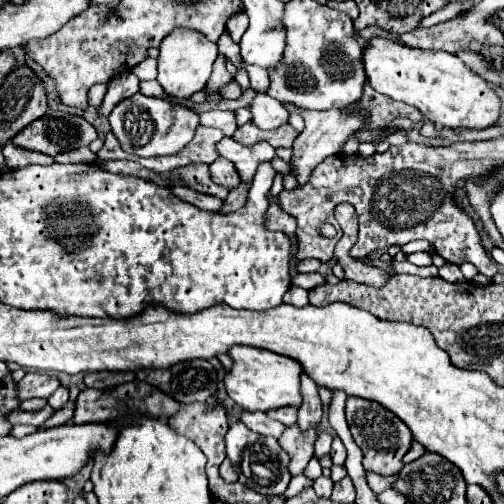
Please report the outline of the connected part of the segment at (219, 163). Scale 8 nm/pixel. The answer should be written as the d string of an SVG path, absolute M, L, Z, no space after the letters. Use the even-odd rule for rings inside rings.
M219 157L217 161L213 161L213 163L209 165L209 169L211 169L211 179L213 179L215 183L219 183L219 185L229 187L229 189L237 187L239 181L241 181L235 165L233 165L231 161L223 159L223 157Z

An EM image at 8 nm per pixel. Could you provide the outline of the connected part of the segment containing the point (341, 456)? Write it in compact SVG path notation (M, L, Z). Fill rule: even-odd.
M339 437L333 441L333 447L331 447L331 459L333 459L333 463L335 463L335 465L343 465L343 463L345 463L345 459L347 459L345 445L343 445L343 441L341 441Z

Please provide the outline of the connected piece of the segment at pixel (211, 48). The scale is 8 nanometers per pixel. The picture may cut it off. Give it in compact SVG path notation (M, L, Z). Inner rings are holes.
M175 29L169 33L161 45L159 45L159 57L157 57L157 81L163 85L165 93L175 95L175 97L191 97L193 93L201 91L211 77L211 67L213 61L217 59L217 43L209 41L203 33L197 33L195 29Z

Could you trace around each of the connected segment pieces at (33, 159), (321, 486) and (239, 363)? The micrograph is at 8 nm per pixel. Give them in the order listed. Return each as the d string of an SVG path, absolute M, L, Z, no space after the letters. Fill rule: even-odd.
M13 141L5 143L3 157L5 157L7 169L19 169L19 167L25 167L31 163L39 163L39 165L51 165L53 163L53 157L39 153L39 151L31 151L31 149L19 149Z
M321 475L319 479L313 481L313 489L315 489L317 497L325 497L325 499L327 499L327 497L331 495L331 489L333 489L333 481L331 481L331 477Z
M235 345L233 349L229 349L229 357L233 359L233 369L225 377L225 387L229 397L237 405L241 405L241 409L267 413L271 409L299 407L303 403L301 395L303 367L299 365L299 361L247 345Z

